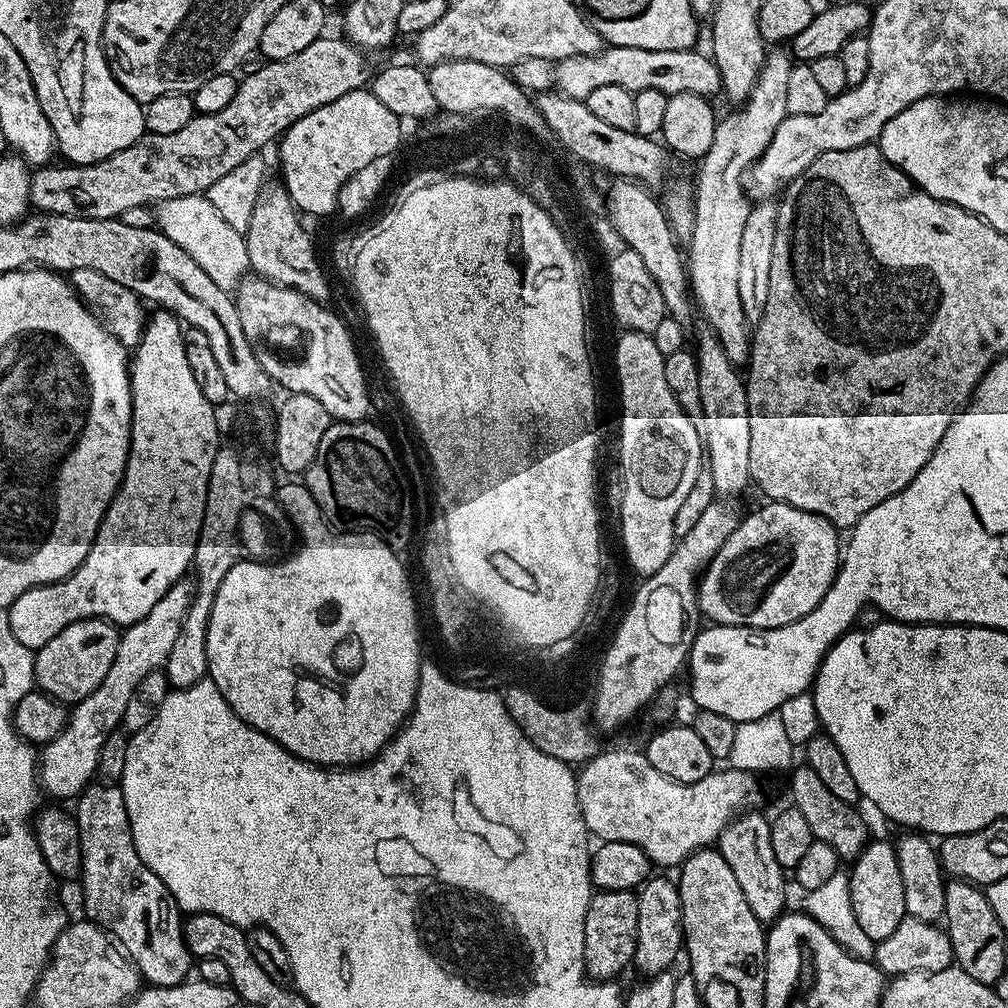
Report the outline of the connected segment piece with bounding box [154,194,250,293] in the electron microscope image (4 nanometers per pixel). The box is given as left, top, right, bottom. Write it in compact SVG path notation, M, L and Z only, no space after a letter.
M207 195L163 200L161 204L155 205L154 212L159 231L170 238L170 242L182 246L182 250L186 250L186 254L190 254L190 258L194 258L194 262L198 262L198 266L210 274L214 286L231 293L249 275L248 241L245 233L234 230L234 226L230 226L230 222L226 222L226 218L214 210Z

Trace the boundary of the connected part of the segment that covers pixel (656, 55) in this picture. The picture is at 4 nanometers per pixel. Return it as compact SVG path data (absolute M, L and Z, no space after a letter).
M608 46L592 56L571 56L561 60L555 65L555 70L555 87L565 96L583 101L590 94L590 90L594 90L598 86L626 86L626 90L630 90L634 94L642 90L658 90L665 92L668 96L685 92L709 98L715 97L715 92L719 93L722 88L720 71L715 59L708 54L703 56L700 50L642 50L641 48Z

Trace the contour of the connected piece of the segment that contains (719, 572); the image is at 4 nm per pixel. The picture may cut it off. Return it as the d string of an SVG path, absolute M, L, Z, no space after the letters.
M764 502L757 512L752 512L748 517L741 519L736 525L734 534L730 534L730 538L726 538L726 542L722 546L722 550L718 550L718 554L702 573L702 579L698 584L698 607L705 617L709 616L712 624L733 624L739 628L781 628L790 622L798 622L798 618L802 618L806 614L815 611L818 602L822 602L825 595L830 590L836 571L840 568L842 561L842 536L841 533L826 518L822 518L818 514L810 514L806 510L798 510L789 504L778 504L775 502Z

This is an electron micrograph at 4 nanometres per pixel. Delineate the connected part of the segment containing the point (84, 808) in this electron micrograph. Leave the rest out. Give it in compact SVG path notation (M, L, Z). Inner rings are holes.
M116 782L99 783L84 789L74 809L82 858L78 880L84 883L87 919L114 937L149 985L181 983L180 956L189 955L184 945L181 910L162 878L138 858L123 787Z

